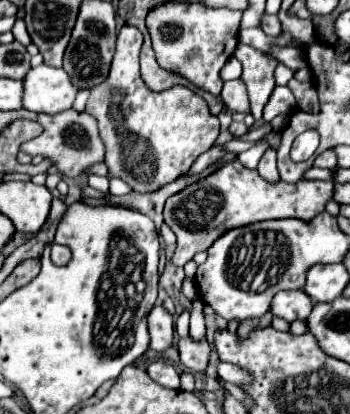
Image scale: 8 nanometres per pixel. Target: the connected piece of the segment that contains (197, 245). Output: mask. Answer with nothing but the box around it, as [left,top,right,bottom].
[164,161,334,267]

